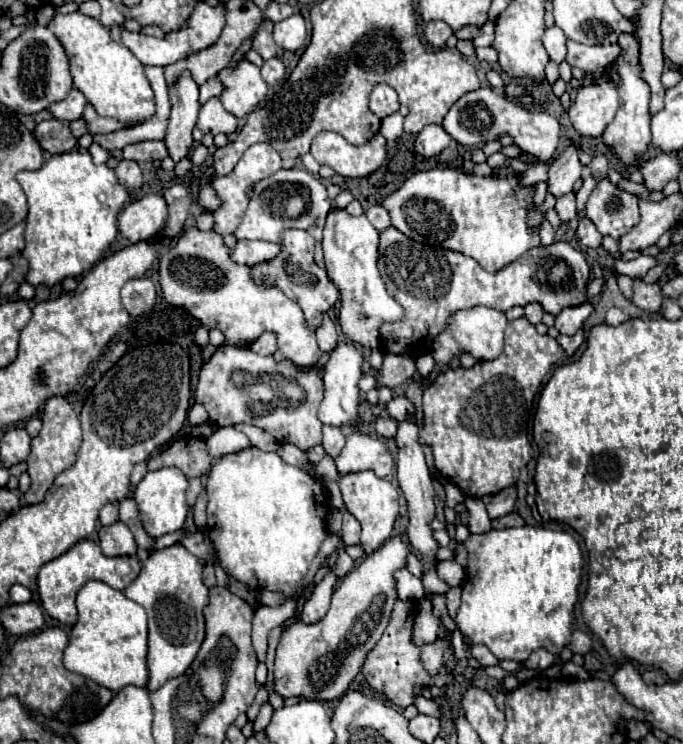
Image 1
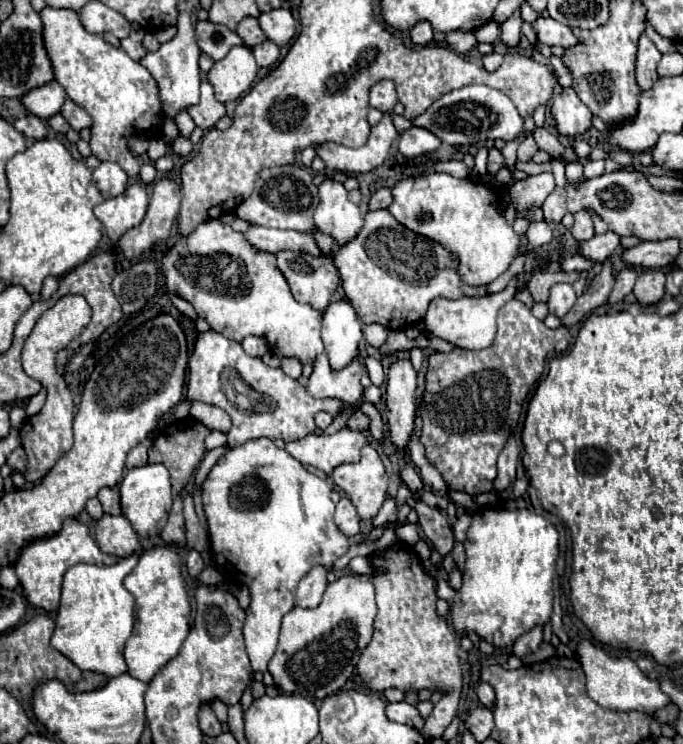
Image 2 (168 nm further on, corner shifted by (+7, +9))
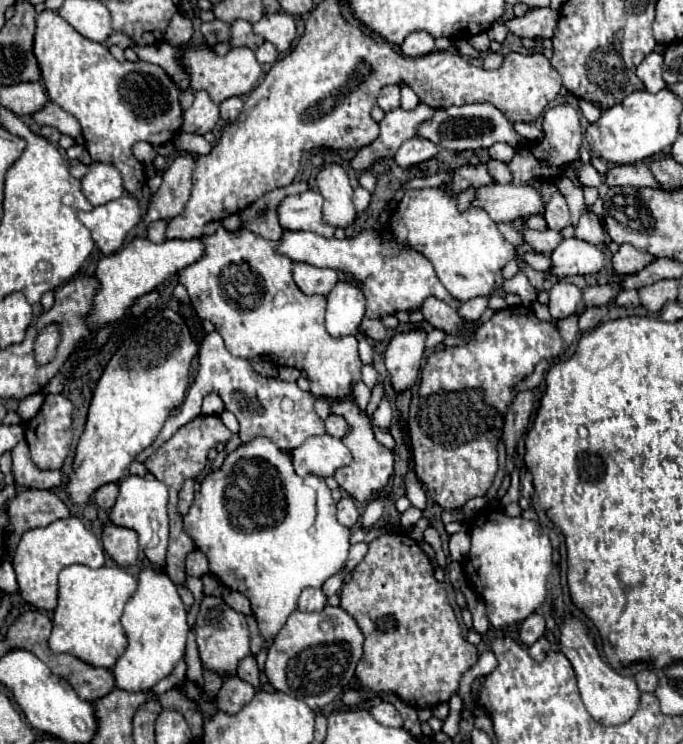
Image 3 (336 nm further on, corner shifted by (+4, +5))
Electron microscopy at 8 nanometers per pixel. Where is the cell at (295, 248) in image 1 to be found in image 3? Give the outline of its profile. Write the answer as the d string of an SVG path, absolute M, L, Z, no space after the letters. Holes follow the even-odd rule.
M294 263L294 281L306 295L328 295L338 283L338 271L320 269L308 263Z

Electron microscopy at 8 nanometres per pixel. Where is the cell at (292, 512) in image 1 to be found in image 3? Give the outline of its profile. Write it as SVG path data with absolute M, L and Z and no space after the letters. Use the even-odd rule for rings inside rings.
M266 437L240 445L224 459L220 469L204 477L200 495L184 517L184 531L208 557L210 573L214 573L228 589L242 593L250 601L258 627L266 637L266 649L286 623L288 615L298 607L302 589L322 587L328 577L342 569L350 549L350 529L336 521L336 503L326 489L324 479L314 477L314 487L306 487L304 479L294 473L290 455Z

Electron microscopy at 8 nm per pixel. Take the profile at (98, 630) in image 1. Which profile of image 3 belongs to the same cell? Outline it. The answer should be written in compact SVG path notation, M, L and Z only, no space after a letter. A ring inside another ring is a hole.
M64 567L58 577L58 605L52 617L50 649L54 653L70 653L94 667L112 669L128 645L120 617L126 601L134 595L136 585L136 579L120 567Z

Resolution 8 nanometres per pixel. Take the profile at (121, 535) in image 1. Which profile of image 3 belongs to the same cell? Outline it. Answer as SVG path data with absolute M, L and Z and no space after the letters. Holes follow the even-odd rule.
M106 523L102 533L104 549L106 553L122 567L134 565L138 561L138 535L132 529L116 527L112 523Z

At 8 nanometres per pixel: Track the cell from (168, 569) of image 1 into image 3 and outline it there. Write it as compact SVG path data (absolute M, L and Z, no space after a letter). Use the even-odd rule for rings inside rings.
M154 567L140 573L138 591L124 607L122 627L126 631L128 647L112 669L114 683L124 691L150 691L158 681L172 673L176 663L184 657L186 647L186 609L168 575Z

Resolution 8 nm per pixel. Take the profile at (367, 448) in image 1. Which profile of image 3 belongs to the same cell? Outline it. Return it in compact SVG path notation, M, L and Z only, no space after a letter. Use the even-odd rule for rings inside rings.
M326 433L306 439L300 447L290 451L290 457L294 471L298 471L302 477L310 473L318 477L330 477L336 469L346 467L352 461L348 447L340 439L334 439Z

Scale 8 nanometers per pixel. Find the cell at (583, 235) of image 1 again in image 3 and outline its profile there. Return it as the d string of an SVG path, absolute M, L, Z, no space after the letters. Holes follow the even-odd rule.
M582 213L580 223L576 227L576 237L592 245L602 245L606 239L606 227L604 227L602 217L592 215L592 213Z

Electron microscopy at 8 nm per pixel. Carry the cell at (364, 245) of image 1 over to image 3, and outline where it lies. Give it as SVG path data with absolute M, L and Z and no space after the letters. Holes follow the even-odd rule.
M340 163L322 165L316 185L324 197L324 221L334 227L348 227L356 217L356 209L352 205L352 185L346 169Z

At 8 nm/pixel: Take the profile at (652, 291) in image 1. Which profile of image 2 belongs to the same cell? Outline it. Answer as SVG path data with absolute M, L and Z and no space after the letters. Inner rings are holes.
M647 269L643 271L639 277L637 277L637 283L635 283L635 289L633 289L633 295L637 297L637 301L641 305L655 305L661 301L661 297L665 295L663 291L663 285L665 285L665 275L663 271L659 269Z

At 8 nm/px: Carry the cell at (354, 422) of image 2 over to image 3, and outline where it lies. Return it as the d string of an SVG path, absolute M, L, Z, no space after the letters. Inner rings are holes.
M328 415L328 419L324 421L324 427L326 427L326 433L330 433L336 439L340 439L348 433L348 423L338 415Z

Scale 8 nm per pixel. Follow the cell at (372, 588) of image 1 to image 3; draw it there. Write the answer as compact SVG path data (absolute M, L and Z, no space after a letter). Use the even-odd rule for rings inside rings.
M326 605L318 613L302 613L296 609L272 639L264 671L274 689L296 695L310 709L322 709L338 699L354 677L356 663L362 657L362 643L362 631L342 607Z

